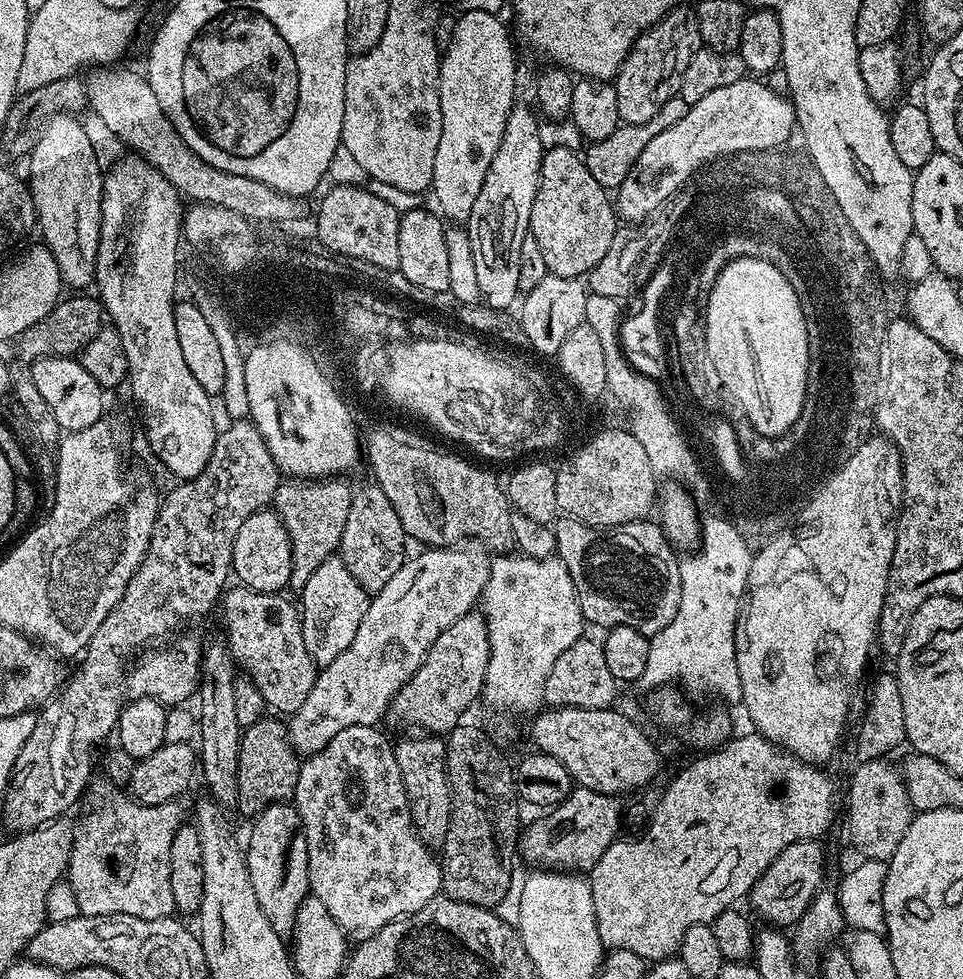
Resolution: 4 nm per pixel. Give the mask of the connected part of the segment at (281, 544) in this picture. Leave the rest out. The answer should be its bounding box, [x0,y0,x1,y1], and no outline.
[231,510,292,593]

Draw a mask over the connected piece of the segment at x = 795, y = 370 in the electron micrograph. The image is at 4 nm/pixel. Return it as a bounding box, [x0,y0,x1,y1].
[703,257,808,437]

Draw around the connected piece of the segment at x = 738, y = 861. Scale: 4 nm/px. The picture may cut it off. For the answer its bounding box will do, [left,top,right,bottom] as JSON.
[590,730,836,962]

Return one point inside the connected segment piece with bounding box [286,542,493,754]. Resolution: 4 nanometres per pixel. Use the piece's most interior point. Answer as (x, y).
(429, 593)

